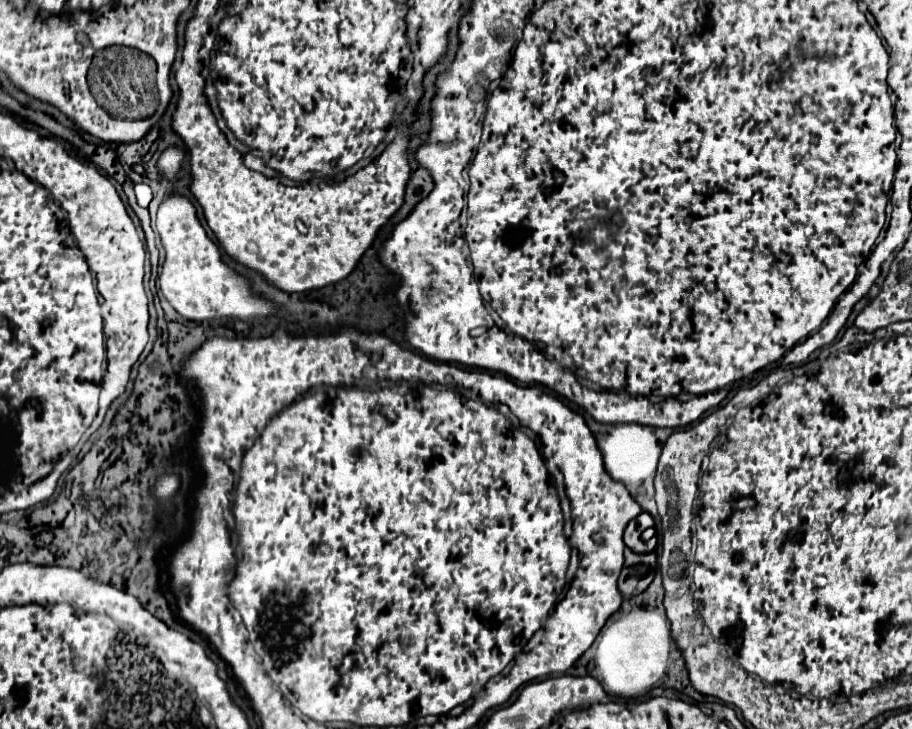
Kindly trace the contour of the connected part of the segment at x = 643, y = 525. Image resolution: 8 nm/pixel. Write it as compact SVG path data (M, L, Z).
M642 512L638 518L634 518L624 532L626 546L634 552L654 552L654 548L658 546L658 538L654 536L654 540L642 540L642 532L650 526L654 526L654 518L650 514Z

